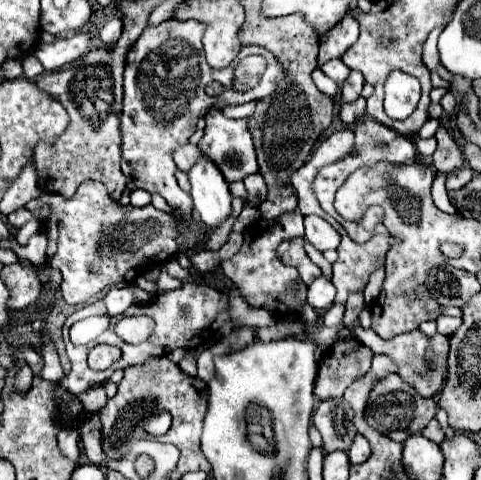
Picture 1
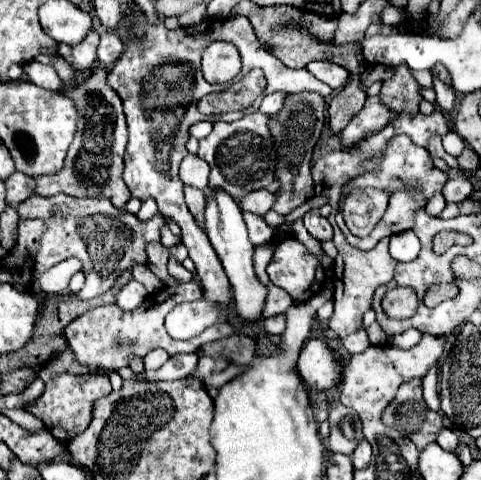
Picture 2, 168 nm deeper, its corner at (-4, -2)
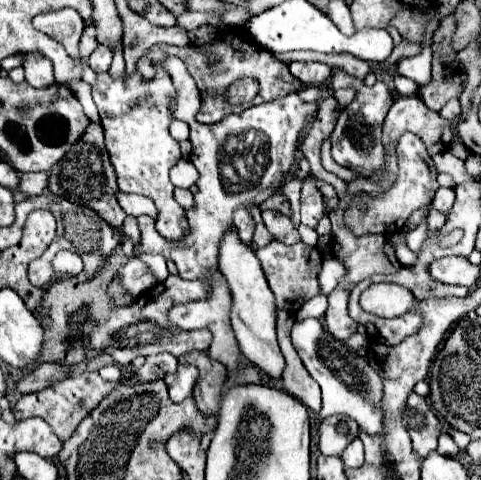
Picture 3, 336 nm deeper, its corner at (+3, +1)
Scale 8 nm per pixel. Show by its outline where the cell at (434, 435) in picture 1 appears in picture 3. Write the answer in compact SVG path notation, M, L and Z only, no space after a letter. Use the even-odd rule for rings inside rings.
M443 432L443 434L439 436L439 448L437 448L437 452L443 454L443 456L457 456L461 450L459 450L459 446L453 442L453 438Z

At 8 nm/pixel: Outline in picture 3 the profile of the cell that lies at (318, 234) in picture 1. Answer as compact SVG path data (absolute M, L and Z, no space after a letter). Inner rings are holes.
M309 174L303 180L303 188L301 188L301 224L315 228L317 222L323 218L323 214L325 214L323 194L315 186L315 176Z

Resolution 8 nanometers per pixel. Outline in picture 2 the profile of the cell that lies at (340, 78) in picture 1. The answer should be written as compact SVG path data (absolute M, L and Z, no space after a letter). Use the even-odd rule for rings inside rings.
M314 61L314 63L308 63L306 69L308 69L316 79L320 79L322 83L330 85L330 87L336 89L336 91L342 89L342 87L346 85L348 77L350 77L350 73L348 73L344 67L340 67L340 65L336 65L336 63L330 63L330 61Z

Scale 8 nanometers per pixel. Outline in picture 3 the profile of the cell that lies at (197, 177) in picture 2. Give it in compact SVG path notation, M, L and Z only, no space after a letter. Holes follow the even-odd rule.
M181 158L179 164L171 170L171 182L179 188L191 188L199 178L197 168L191 164L191 160Z

